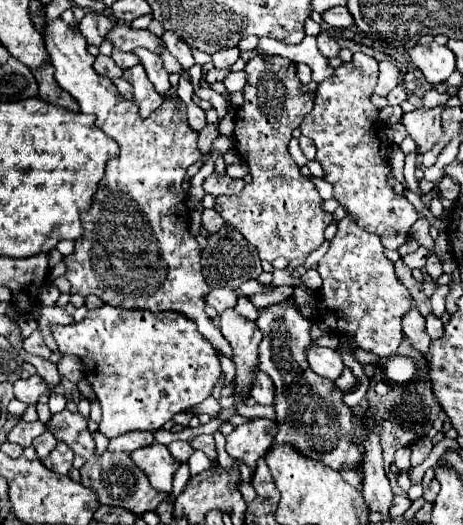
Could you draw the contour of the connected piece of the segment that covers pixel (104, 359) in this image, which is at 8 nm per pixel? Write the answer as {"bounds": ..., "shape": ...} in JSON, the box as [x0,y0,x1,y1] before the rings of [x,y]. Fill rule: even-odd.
{"bounds":[52,305,222,439],"shape":[[[102,305],[100,309],[92,309],[80,323],[70,325],[52,325],[52,335],[58,343],[62,355],[74,355],[84,365],[86,381],[96,393],[102,407],[102,423],[100,433],[108,439],[124,435],[128,431],[156,431],[166,421],[170,421],[176,413],[188,411],[200,405],[204,399],[212,395],[212,387],[222,375],[220,361],[216,349],[204,339],[194,323],[176,311],[138,311],[138,309],[120,309]]]}

